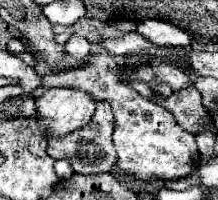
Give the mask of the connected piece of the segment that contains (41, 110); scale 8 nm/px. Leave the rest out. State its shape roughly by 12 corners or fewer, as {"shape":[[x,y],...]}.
{"shape":[[51,87],[35,99],[45,137],[89,123],[95,101],[77,89]]}

